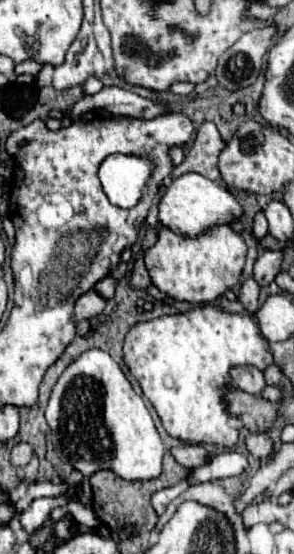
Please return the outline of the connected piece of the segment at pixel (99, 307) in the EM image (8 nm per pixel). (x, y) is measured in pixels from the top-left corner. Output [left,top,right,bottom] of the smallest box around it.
[74,290,106,322]

